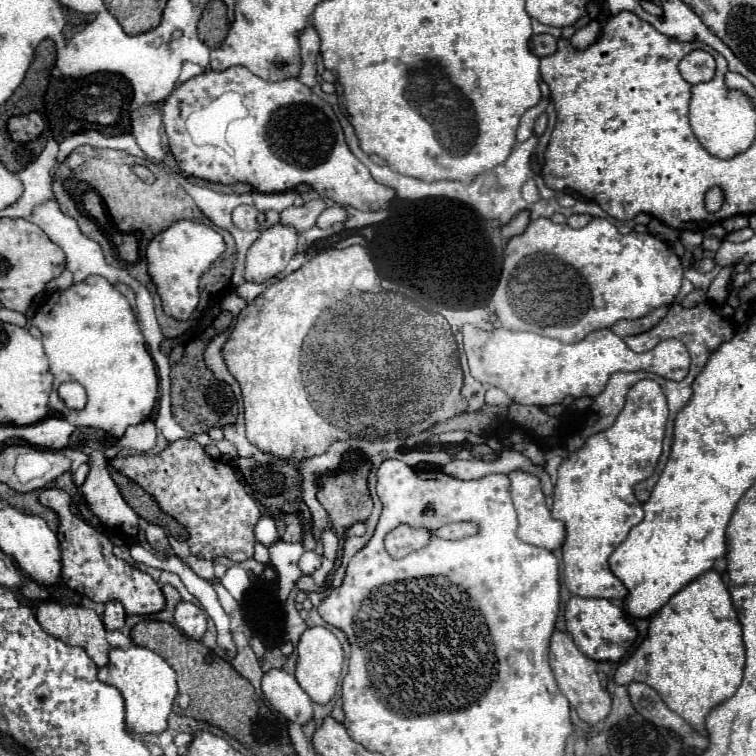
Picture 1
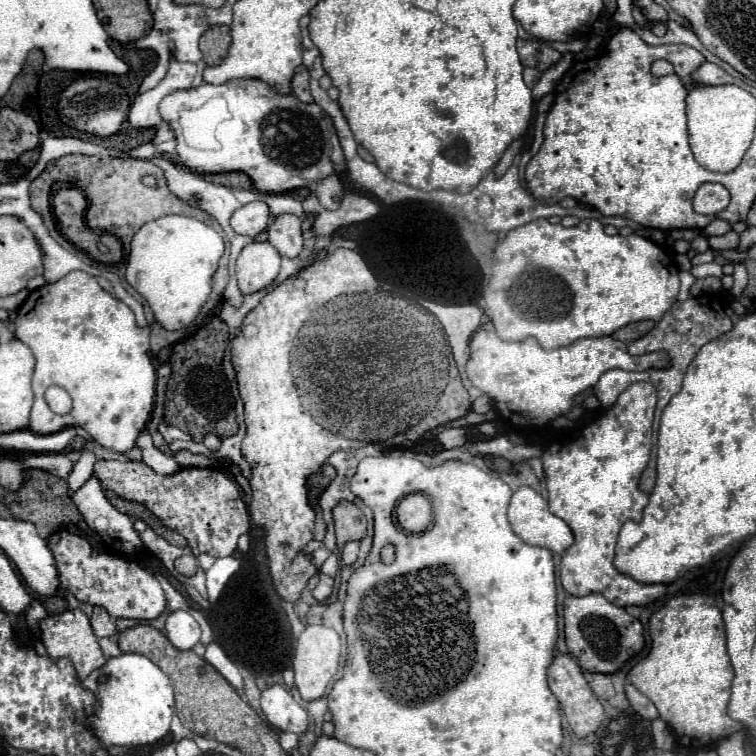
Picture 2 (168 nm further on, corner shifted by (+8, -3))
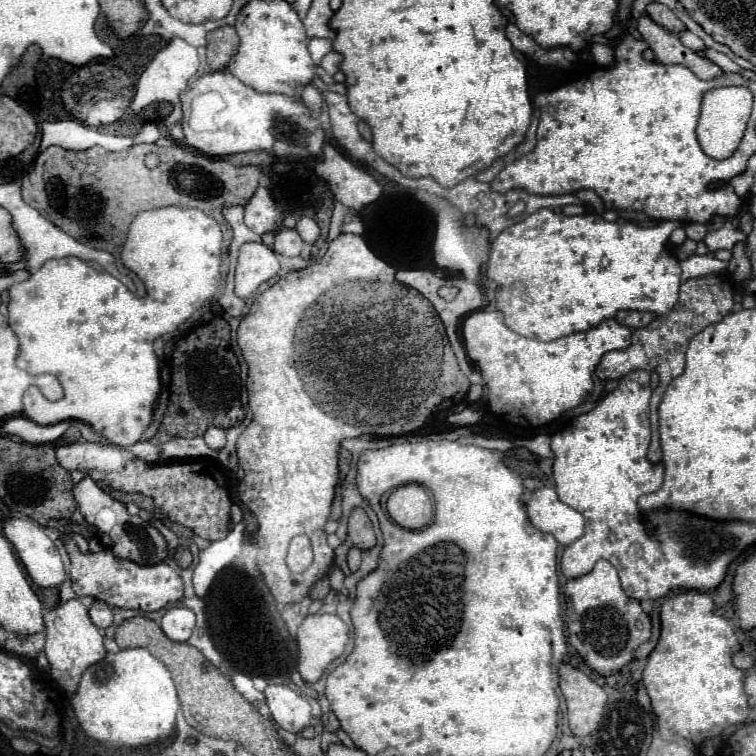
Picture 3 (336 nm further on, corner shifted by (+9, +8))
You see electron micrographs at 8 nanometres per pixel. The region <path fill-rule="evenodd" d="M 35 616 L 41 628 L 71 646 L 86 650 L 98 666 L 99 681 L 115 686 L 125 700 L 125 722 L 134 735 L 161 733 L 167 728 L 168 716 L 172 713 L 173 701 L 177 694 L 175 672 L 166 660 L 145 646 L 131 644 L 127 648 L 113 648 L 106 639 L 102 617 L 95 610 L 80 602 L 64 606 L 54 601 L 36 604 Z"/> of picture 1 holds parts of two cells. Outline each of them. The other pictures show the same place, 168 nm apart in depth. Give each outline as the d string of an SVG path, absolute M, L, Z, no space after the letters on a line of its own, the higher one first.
M42 601L36 604L37 611L35 616L37 622L41 625L41 628L71 646L79 646L86 650L91 660L97 664L98 668L107 665L109 661L109 651L111 651L111 645L106 639L105 625L103 625L102 617L95 613L95 610L82 605L80 602L76 604L69 604L64 606L54 601Z
M131 644L127 648L113 648L107 665L98 668L99 681L115 686L125 700L125 722L134 735L161 733L167 728L177 694L175 672L166 660L145 646Z

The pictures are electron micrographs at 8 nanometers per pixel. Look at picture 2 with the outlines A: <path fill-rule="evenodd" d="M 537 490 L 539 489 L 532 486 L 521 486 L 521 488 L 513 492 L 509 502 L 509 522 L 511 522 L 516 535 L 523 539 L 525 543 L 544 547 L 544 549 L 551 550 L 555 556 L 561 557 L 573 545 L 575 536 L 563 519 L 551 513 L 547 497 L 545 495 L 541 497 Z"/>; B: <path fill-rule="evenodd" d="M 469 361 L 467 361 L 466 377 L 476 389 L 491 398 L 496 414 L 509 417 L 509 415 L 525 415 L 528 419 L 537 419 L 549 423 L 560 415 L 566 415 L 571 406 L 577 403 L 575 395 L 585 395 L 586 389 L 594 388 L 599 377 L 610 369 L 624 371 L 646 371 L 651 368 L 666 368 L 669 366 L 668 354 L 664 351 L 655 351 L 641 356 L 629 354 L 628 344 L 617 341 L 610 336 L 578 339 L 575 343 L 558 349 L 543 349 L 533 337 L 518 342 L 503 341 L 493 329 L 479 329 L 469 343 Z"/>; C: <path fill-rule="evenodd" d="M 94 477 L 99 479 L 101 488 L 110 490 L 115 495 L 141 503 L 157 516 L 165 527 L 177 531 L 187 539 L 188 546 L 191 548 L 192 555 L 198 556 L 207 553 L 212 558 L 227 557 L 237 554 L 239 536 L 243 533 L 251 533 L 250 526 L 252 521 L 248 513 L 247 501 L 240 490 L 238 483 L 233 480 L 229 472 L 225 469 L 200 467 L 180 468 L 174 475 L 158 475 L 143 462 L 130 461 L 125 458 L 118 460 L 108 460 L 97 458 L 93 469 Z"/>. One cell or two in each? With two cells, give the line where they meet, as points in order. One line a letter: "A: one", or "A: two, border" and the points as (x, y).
A: one
B: one
C: one

